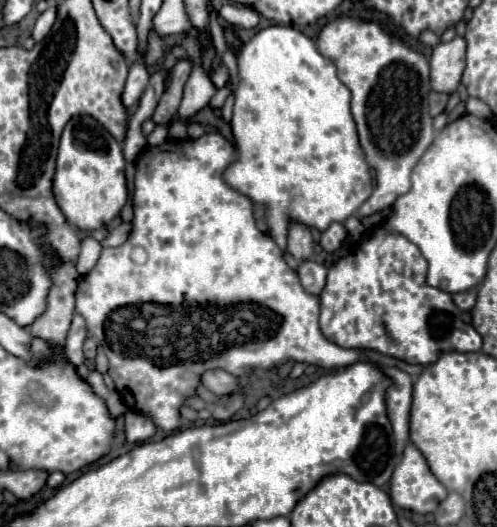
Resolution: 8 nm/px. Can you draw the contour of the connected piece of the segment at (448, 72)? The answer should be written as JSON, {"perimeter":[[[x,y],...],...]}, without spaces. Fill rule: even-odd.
{"perimeter":[[[456,35],[448,43],[438,43],[430,57],[430,85],[434,91],[454,93],[462,71],[464,71],[464,57],[466,57],[466,39]]]}

